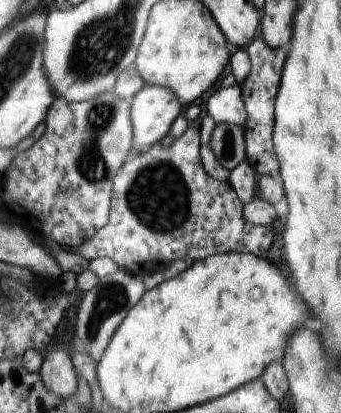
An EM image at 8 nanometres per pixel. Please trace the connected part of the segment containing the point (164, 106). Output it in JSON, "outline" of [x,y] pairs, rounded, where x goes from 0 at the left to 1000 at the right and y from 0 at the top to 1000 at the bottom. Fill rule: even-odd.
{"outline":[[[428,203],[381,240],[381,291],[387,293],[393,370],[434,361],[455,344],[475,339],[499,322],[499,308],[513,286],[531,274],[534,249],[504,223],[478,208]]]}

